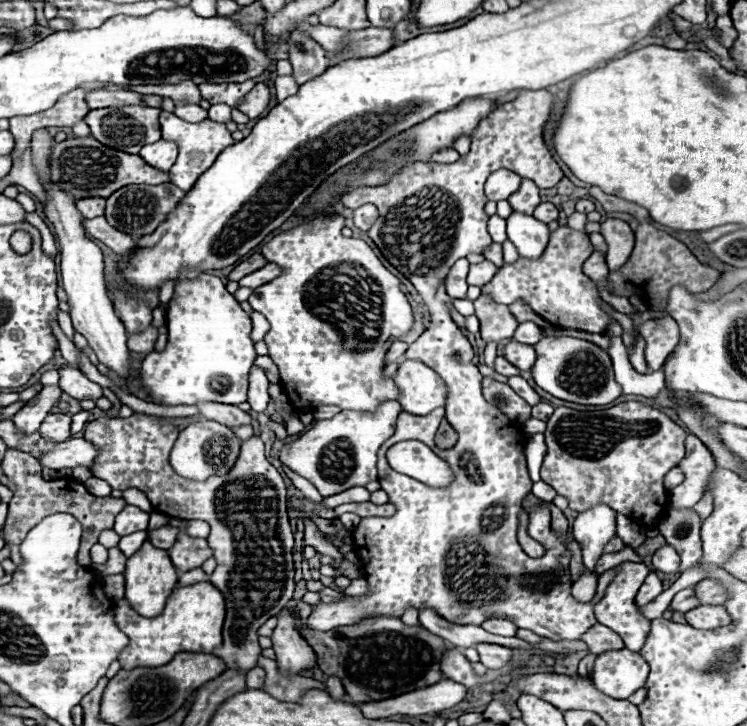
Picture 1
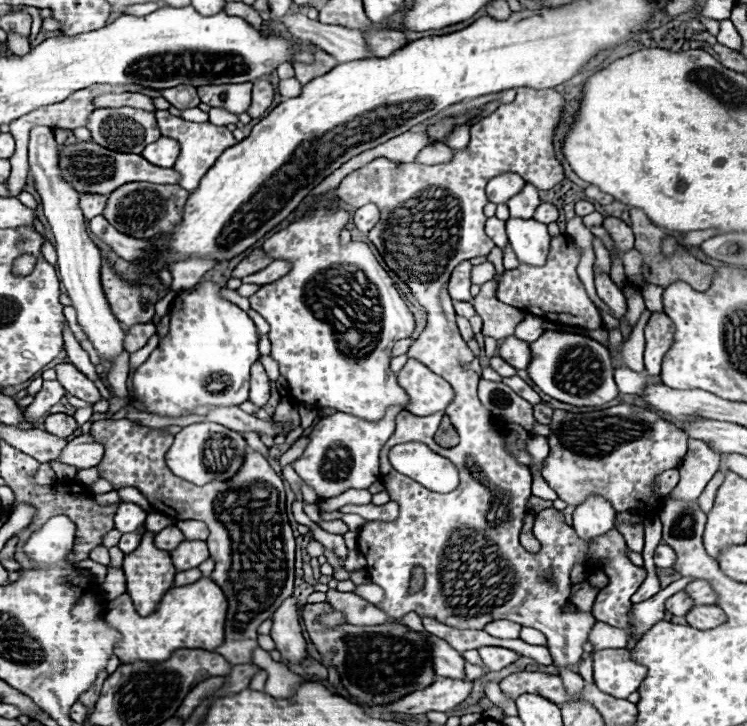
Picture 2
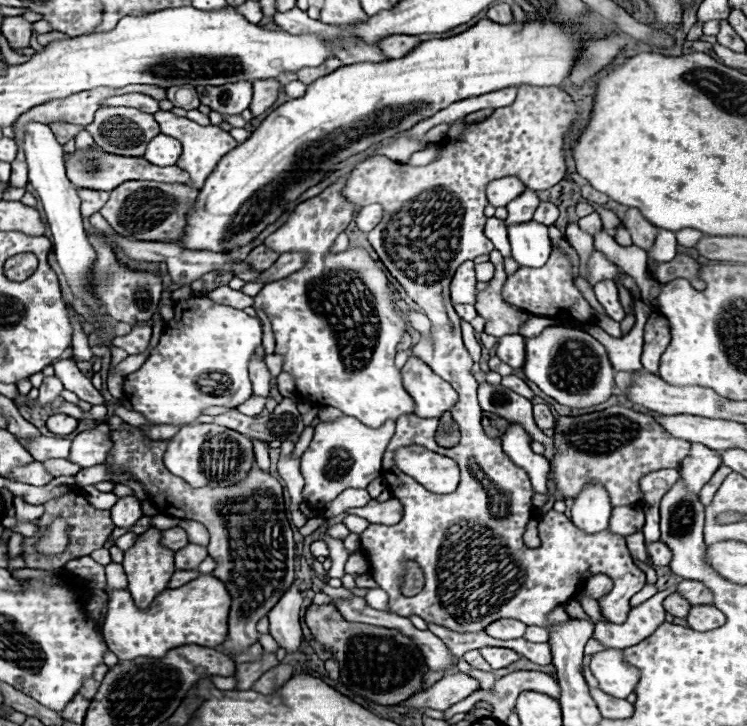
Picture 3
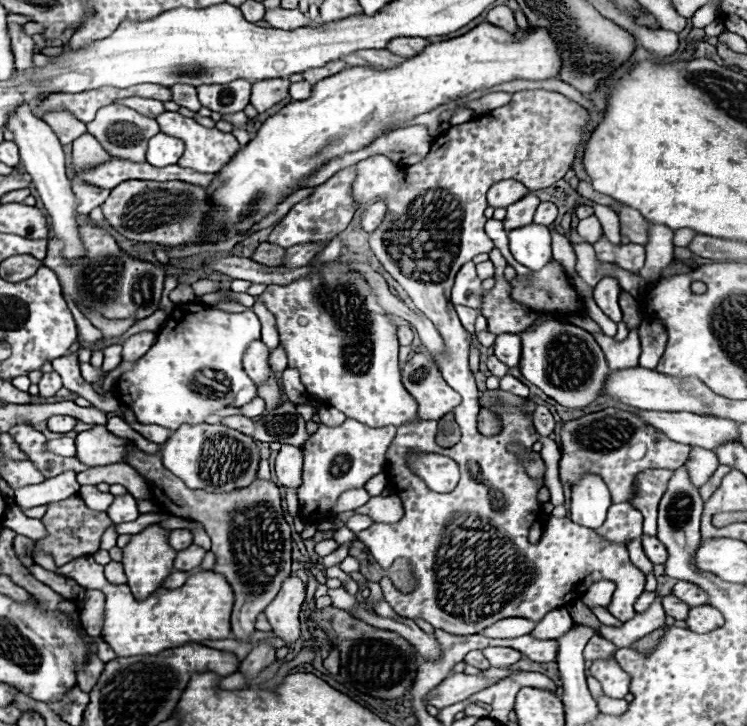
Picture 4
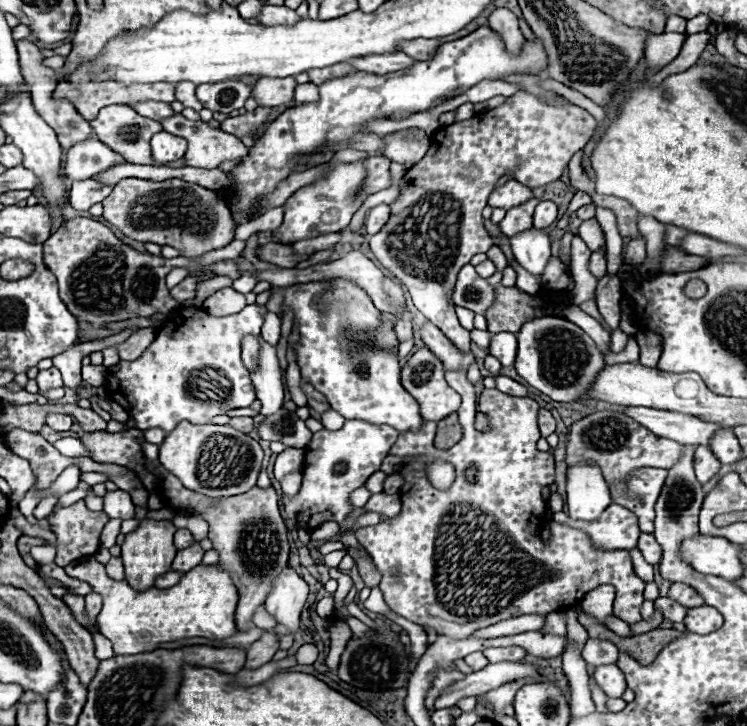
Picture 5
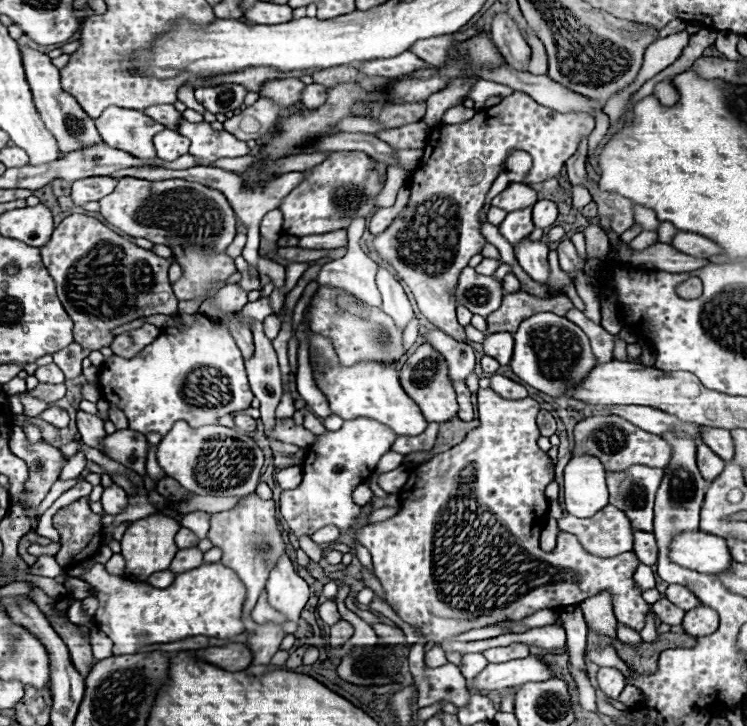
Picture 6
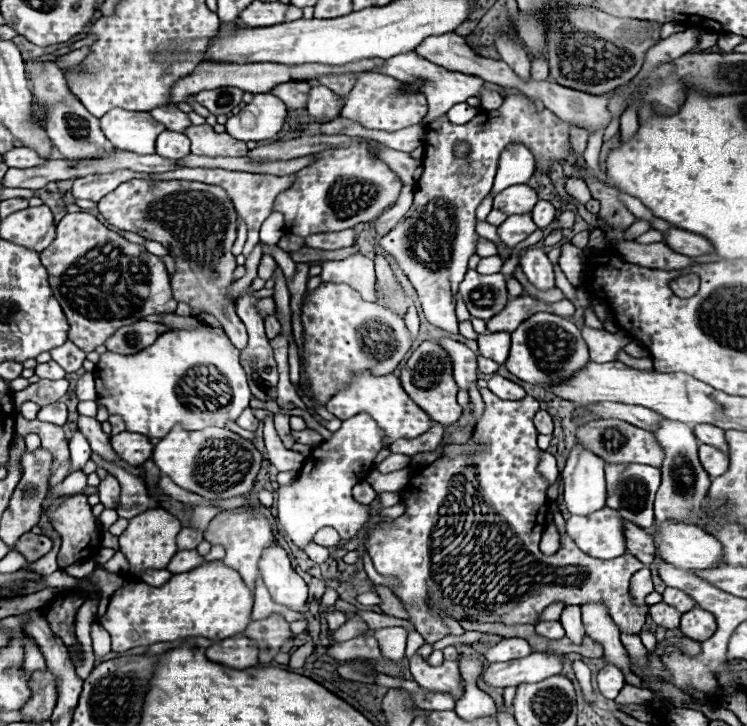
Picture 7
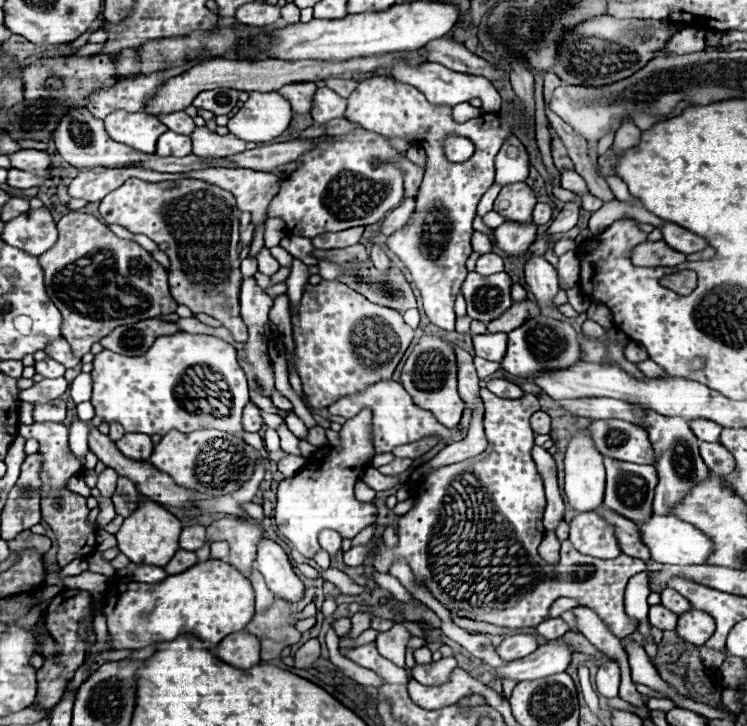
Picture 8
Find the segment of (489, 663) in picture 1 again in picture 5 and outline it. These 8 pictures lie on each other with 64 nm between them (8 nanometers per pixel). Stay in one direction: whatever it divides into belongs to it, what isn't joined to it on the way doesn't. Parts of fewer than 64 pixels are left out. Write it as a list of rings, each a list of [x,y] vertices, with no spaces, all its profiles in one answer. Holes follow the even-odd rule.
[[[508,646],[508,648],[486,648],[484,656],[490,662],[518,662],[526,656],[526,650],[520,646]]]

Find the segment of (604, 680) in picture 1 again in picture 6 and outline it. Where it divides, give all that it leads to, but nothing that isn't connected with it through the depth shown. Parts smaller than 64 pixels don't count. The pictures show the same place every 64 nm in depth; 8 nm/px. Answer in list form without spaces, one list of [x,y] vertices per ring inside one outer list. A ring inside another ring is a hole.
[[[600,668],[598,670],[598,686],[608,698],[618,698],[626,686],[626,678],[616,668]]]

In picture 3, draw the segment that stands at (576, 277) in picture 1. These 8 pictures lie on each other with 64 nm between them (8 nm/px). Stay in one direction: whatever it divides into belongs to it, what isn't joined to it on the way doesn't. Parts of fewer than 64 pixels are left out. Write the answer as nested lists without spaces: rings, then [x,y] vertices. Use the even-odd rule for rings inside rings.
[[[552,252],[548,258],[546,266],[542,268],[520,268],[516,274],[508,276],[502,296],[506,302],[520,306],[536,316],[562,316],[562,318],[574,318],[578,322],[590,322],[594,318],[590,304],[584,300],[580,290],[574,284],[572,272],[570,272],[570,262],[566,256],[560,252]]]

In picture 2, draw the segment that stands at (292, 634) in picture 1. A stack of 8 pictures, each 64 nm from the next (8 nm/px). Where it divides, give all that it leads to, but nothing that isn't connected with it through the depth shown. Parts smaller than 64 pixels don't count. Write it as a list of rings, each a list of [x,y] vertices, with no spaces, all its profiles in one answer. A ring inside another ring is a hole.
[[[294,596],[286,598],[272,614],[270,636],[276,642],[276,650],[280,650],[282,658],[288,662],[300,662],[306,656],[306,640],[298,620],[298,600]]]

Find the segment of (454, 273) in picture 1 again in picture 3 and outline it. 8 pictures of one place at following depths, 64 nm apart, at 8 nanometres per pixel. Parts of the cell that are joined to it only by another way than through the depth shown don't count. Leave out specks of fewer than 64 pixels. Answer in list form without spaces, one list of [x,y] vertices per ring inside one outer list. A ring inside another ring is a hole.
[[[472,260],[464,262],[456,270],[450,292],[452,292],[452,304],[472,304],[472,306],[476,304],[478,290],[476,290],[476,274]]]

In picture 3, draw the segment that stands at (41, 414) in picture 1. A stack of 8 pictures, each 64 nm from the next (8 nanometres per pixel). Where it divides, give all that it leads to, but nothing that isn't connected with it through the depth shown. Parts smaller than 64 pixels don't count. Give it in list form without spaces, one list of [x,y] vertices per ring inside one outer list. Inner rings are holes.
[[[44,376],[44,382],[40,386],[40,396],[38,396],[38,406],[40,408],[48,406],[54,398],[60,396],[62,390],[64,390],[64,386],[62,386],[60,378],[56,378],[56,376]]]

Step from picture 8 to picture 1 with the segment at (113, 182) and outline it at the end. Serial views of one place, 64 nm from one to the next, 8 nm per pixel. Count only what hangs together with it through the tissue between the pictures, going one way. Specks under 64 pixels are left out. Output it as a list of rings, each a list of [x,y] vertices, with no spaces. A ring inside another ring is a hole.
[[[82,198],[76,202],[78,210],[82,212],[84,218],[96,218],[96,216],[104,216],[104,206],[106,206],[106,200],[104,198]]]

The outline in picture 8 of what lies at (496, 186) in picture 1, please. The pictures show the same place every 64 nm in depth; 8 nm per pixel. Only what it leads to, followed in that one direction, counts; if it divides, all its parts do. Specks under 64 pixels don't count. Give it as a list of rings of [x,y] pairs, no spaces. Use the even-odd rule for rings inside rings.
[[[524,182],[502,186],[494,202],[494,210],[500,212],[508,222],[522,222],[522,224],[532,224],[534,206],[536,196]]]

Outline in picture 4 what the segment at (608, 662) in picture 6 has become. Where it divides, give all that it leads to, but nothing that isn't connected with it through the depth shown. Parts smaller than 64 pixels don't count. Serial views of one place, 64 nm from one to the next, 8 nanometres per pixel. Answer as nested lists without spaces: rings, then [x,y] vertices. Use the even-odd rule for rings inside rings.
[[[594,635],[586,644],[583,655],[586,660],[607,659],[614,655],[617,648],[608,640]]]

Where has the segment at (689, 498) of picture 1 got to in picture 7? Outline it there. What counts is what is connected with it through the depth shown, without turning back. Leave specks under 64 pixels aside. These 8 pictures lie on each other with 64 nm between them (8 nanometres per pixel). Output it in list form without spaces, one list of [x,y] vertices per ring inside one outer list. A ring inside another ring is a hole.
[[[700,444],[700,462],[702,462],[704,470],[708,470],[708,476],[716,478],[716,476],[722,476],[728,470],[730,458],[714,446]]]

